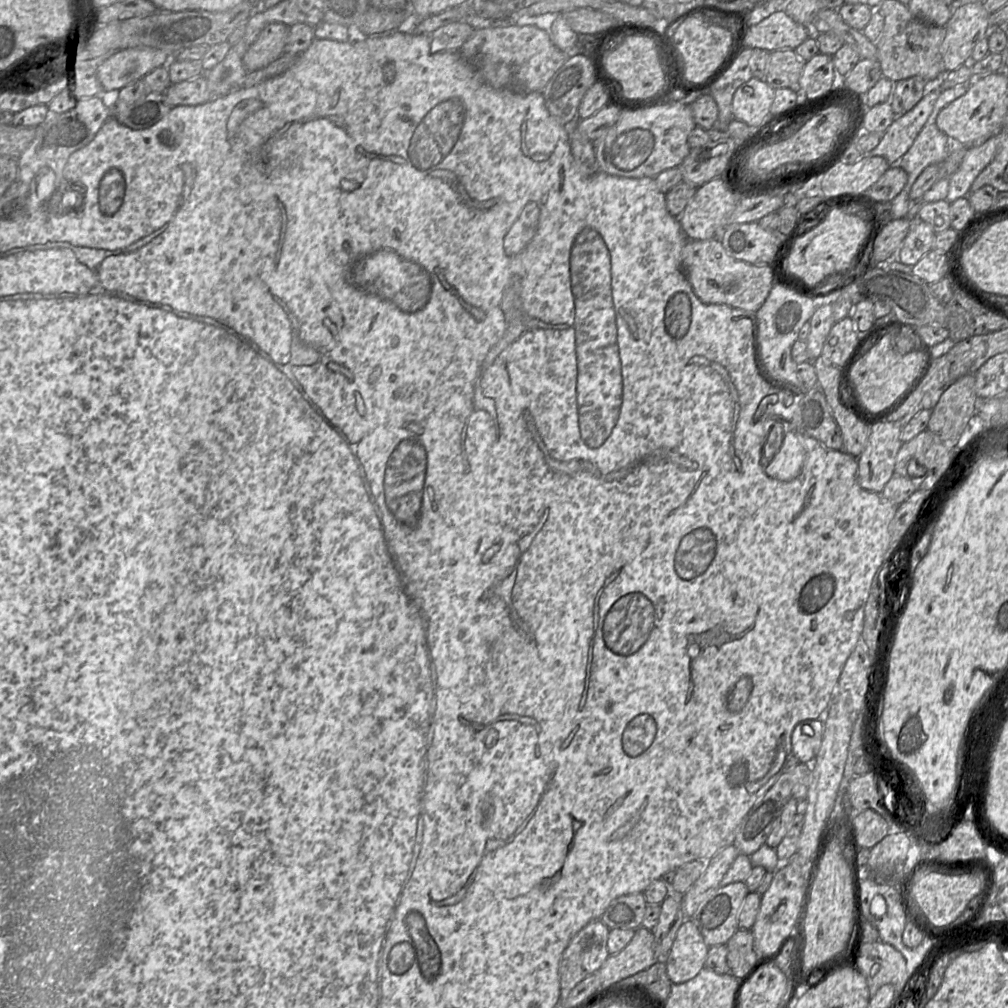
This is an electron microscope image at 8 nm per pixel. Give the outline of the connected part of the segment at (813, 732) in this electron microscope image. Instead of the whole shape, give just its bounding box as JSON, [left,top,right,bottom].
[791,719,823,763]

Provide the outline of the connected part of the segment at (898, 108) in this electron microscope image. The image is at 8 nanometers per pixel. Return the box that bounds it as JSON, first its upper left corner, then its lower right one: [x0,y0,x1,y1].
[890,76,926,117]

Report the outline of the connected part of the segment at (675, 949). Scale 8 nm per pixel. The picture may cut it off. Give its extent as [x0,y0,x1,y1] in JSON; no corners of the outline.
[665,918,709,983]

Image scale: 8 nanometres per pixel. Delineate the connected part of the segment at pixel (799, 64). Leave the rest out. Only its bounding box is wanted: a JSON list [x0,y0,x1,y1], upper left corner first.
[765,49,804,92]

